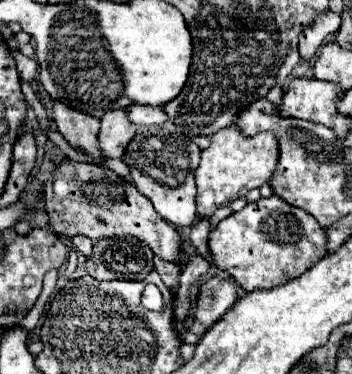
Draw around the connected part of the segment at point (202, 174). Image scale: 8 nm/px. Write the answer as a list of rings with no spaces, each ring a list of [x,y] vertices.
[[[230,126],[228,130],[220,130],[212,136],[210,148],[202,150],[200,166],[194,172],[198,196],[226,196],[226,204],[230,204],[232,200],[244,196],[248,190],[260,188],[262,184],[270,182],[276,158],[278,146],[274,134],[260,132],[254,138],[244,138],[234,126]]]

